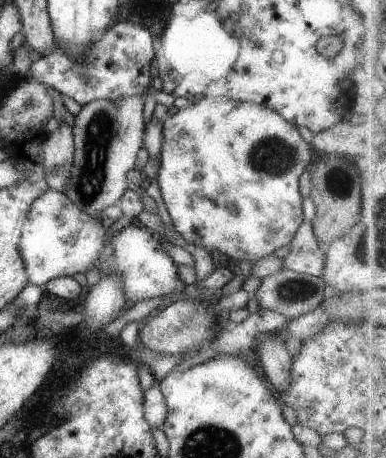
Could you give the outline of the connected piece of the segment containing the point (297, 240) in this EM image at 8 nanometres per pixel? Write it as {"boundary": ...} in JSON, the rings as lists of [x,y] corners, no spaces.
{"boundary":[[[303,220],[288,243],[289,251],[285,257],[282,257],[281,270],[320,276],[325,254],[317,243],[312,232],[311,221]]]}

